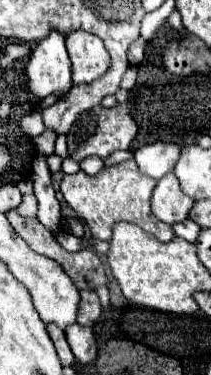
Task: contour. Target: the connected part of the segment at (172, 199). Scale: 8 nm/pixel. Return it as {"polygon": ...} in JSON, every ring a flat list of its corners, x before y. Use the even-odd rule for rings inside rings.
{"polygon":[[169,173,167,177,163,177,163,181,157,181,157,185,153,189,151,211,157,219,171,225,177,221,185,221,193,203,195,201,191,201,191,197,187,197,179,189,177,177,173,173]]}

